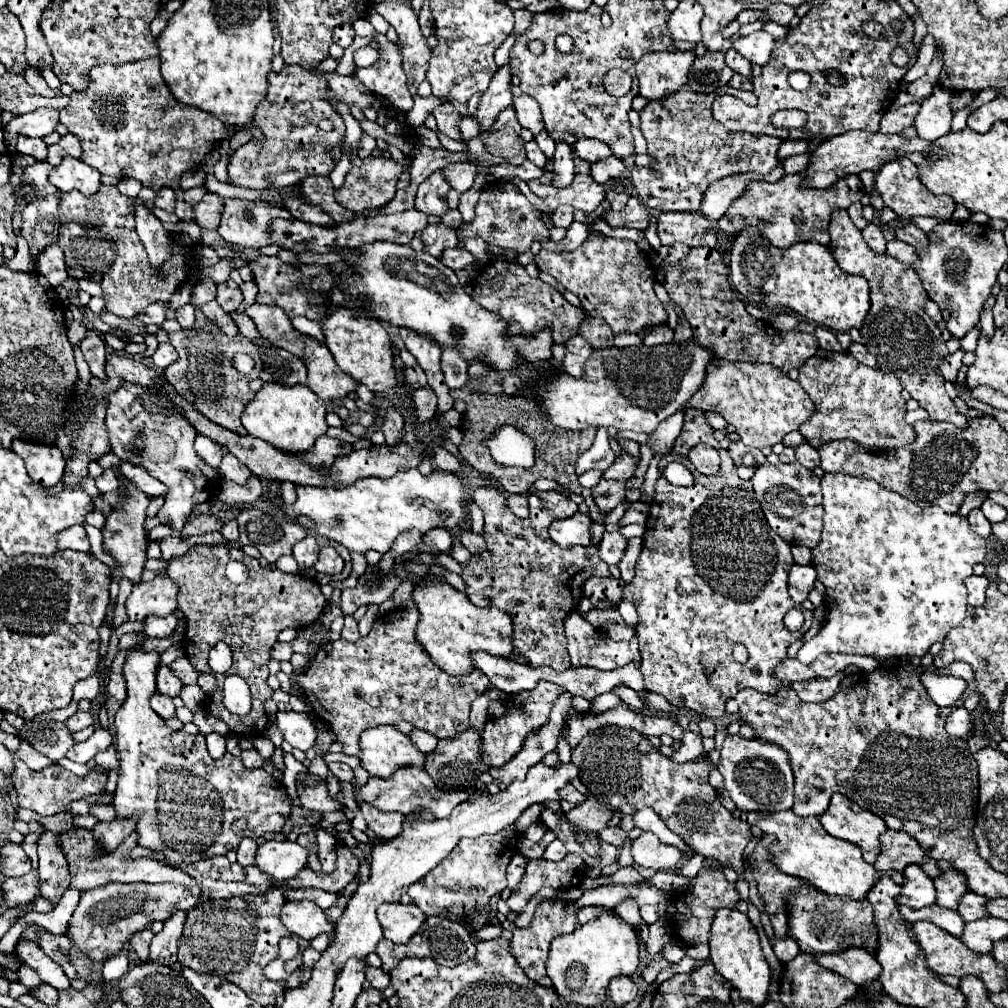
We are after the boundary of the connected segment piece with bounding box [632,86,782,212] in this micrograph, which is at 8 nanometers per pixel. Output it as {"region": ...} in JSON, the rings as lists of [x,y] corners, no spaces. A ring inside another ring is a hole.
{"region":[[[682,86],[678,92],[670,94],[662,106],[654,106],[652,102],[640,112],[642,120],[642,134],[648,142],[648,154],[654,158],[654,164],[646,168],[640,178],[632,178],[632,184],[638,190],[638,198],[652,210],[658,212],[696,212],[700,208],[700,202],[704,200],[704,190],[720,178],[726,178],[730,174],[738,172],[760,172],[770,174],[778,166],[778,146],[780,138],[762,136],[762,134],[750,134],[750,132],[730,132],[724,126],[720,126],[712,118],[712,94],[698,94],[694,90],[688,90],[688,86]],[[700,100],[708,100],[708,110],[702,106]]]}

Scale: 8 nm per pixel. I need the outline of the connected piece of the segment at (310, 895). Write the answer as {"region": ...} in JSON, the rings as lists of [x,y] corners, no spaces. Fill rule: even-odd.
{"region":[[[298,888],[298,890],[288,890],[286,892],[288,900],[312,900],[316,902],[320,908],[328,910],[328,906],[334,906],[340,900],[340,894],[332,894],[320,888]]]}

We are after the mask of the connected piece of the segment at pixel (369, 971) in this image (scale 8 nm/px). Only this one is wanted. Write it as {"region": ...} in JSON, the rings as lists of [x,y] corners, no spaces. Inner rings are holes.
{"region":[[[374,966],[366,968],[366,980],[370,982],[370,986],[378,990],[384,990],[390,984],[390,976],[382,968],[374,968]]]}

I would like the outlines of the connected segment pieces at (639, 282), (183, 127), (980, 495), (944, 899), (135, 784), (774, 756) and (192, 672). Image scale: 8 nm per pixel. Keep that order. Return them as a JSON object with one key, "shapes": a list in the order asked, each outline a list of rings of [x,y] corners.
{"shapes":[[[[590,234],[580,248],[568,254],[540,250],[536,254],[536,266],[554,276],[566,290],[574,292],[584,310],[590,316],[602,318],[616,336],[668,322],[668,312],[654,292],[654,268],[632,240]]],[[[160,56],[156,58],[142,58],[140,62],[132,64],[102,64],[94,66],[90,72],[90,86],[86,92],[74,92],[70,96],[68,108],[60,110],[60,122],[68,128],[70,134],[76,134],[82,140],[82,162],[88,166],[94,166],[100,170],[100,174],[112,174],[112,176],[130,176],[142,182],[142,186],[160,190],[164,186],[170,186],[176,190],[176,216],[184,222],[194,220],[194,208],[184,202],[184,190],[180,188],[180,178],[188,170],[196,170],[204,156],[214,148],[216,142],[226,138],[224,124],[212,116],[206,114],[200,108],[186,106],[178,102],[172,92],[168,92],[168,86],[160,74]]],[[[974,492],[974,494],[968,494],[966,498],[964,498],[964,504],[962,504],[962,508],[960,508],[960,516],[966,516],[970,510],[974,510],[974,508],[980,508],[982,506],[982,502],[984,502],[984,498],[986,498],[986,494],[984,492]]],[[[940,862],[942,874],[934,880],[936,884],[936,898],[938,904],[944,908],[956,910],[960,904],[960,898],[968,892],[968,882],[964,882],[964,874],[956,874],[948,862]]],[[[132,650],[126,656],[124,678],[128,686],[128,698],[118,708],[114,718],[116,750],[120,754],[120,776],[114,792],[114,808],[118,818],[136,818],[138,844],[148,850],[162,850],[166,864],[192,864],[200,858],[224,856],[228,850],[236,850],[240,838],[232,832],[232,820],[246,818],[250,836],[258,838],[264,832],[282,832],[290,818],[292,802],[286,786],[268,776],[262,768],[244,768],[240,758],[226,752],[224,758],[214,760],[206,750],[202,734],[186,734],[182,730],[170,730],[166,722],[150,708],[150,696],[156,692],[156,668],[160,656],[156,652]]],[[[728,736],[720,752],[720,774],[724,776],[724,786],[734,800],[738,810],[756,810],[756,812],[778,812],[792,808],[794,802],[794,776],[788,764],[788,756],[782,748],[760,742],[744,740],[740,736]]],[[[180,656],[176,662],[170,664],[170,668],[172,668],[172,672],[174,672],[184,684],[192,684],[192,682],[196,682],[196,678],[198,678],[198,674],[200,674],[200,672],[188,662],[186,656]]]]}

